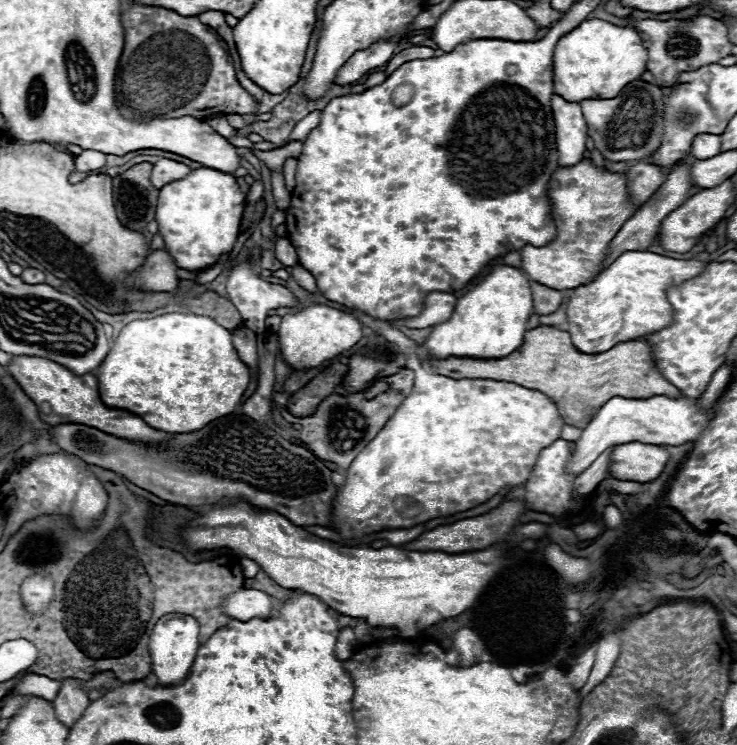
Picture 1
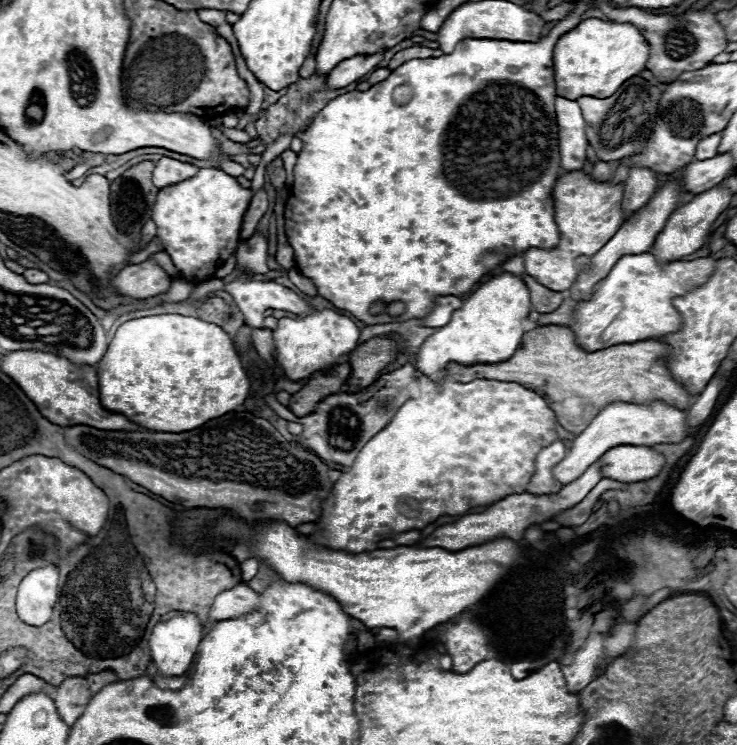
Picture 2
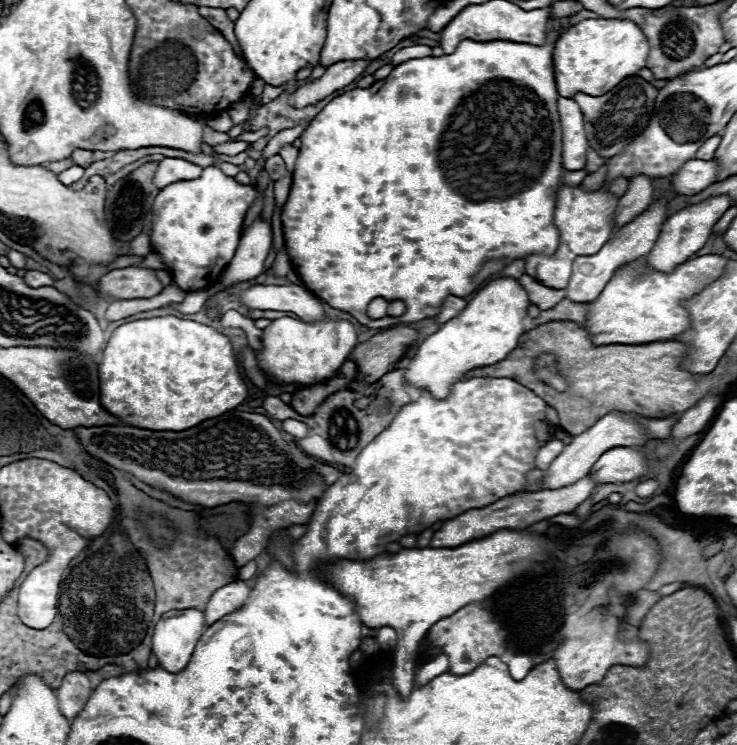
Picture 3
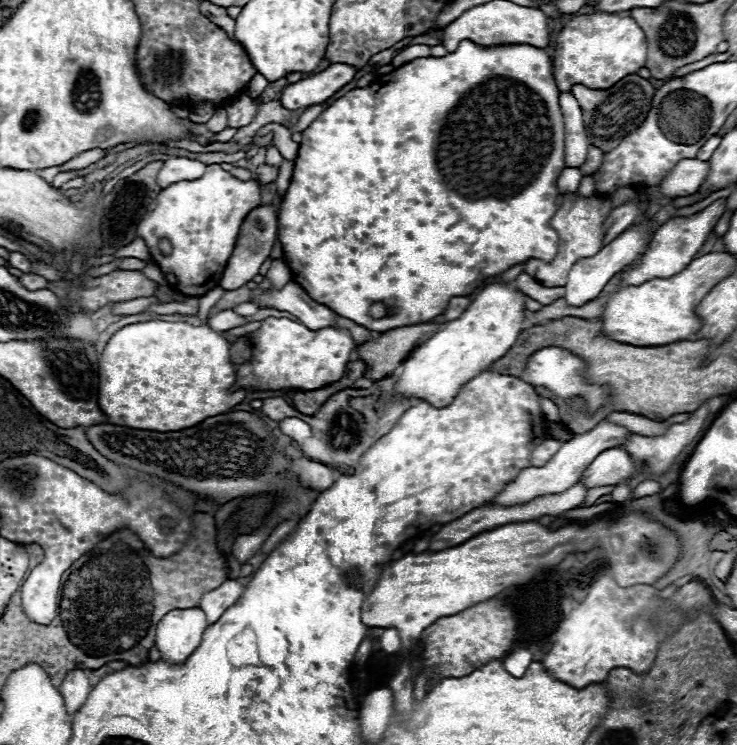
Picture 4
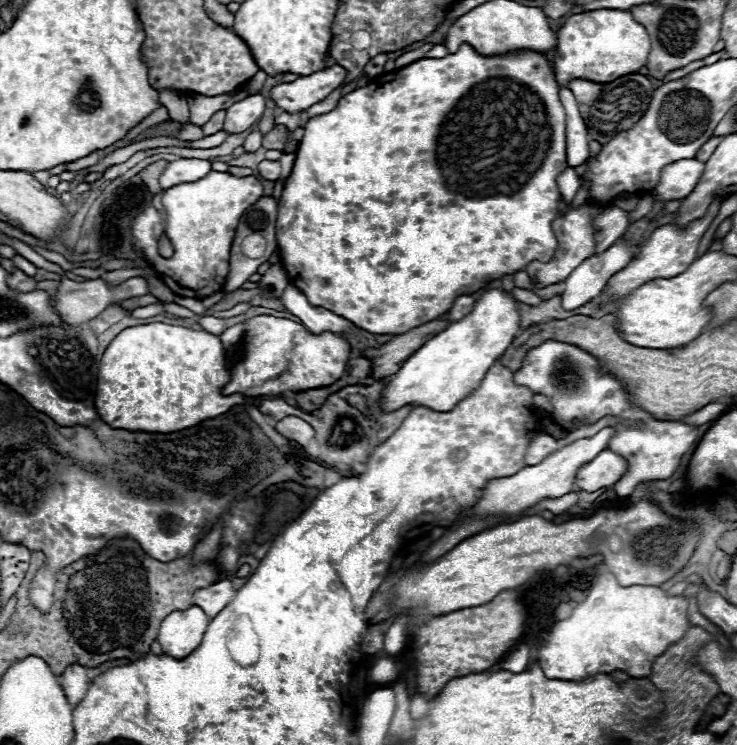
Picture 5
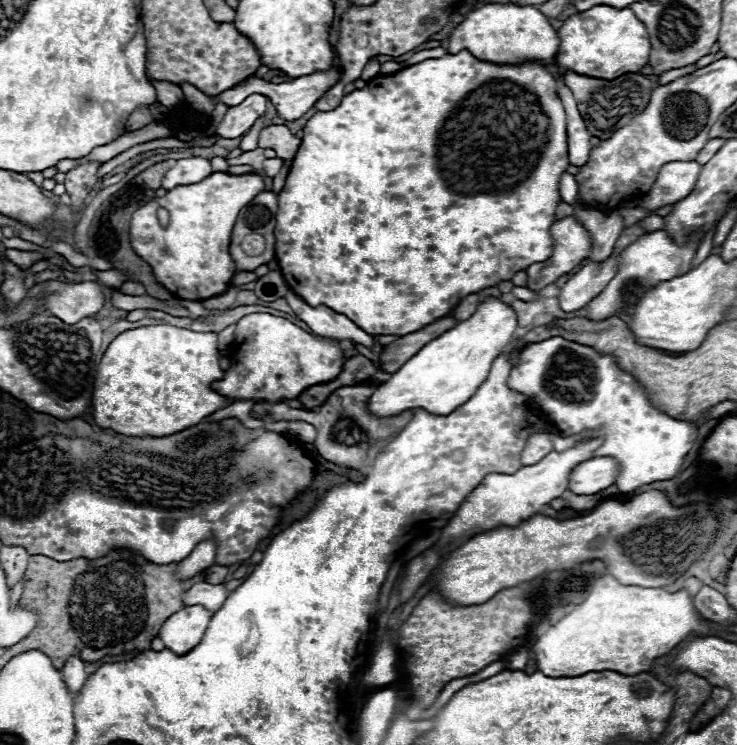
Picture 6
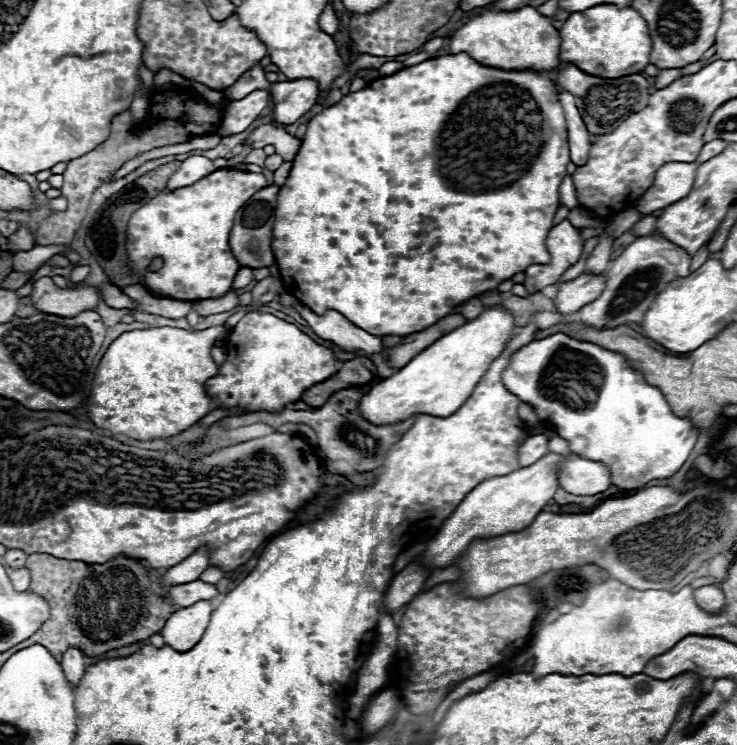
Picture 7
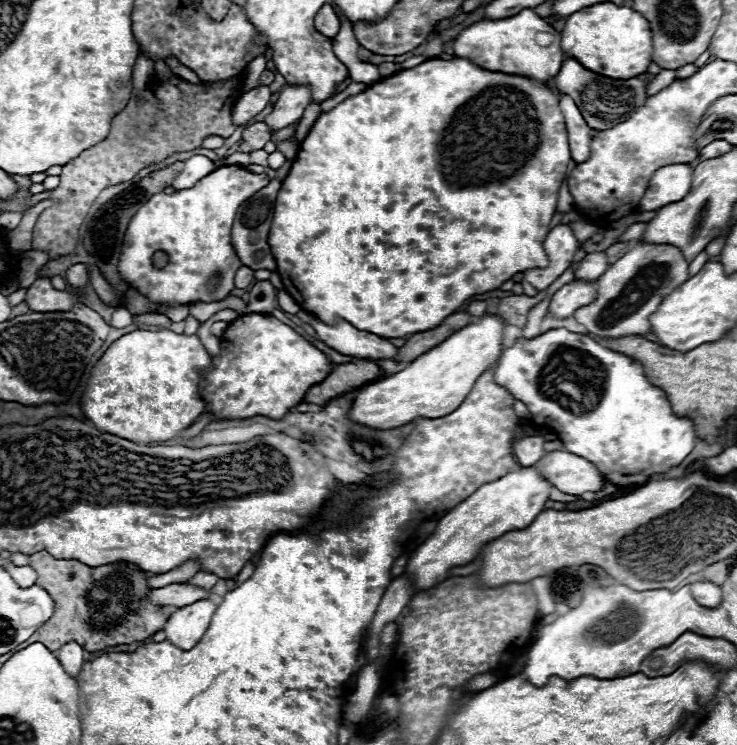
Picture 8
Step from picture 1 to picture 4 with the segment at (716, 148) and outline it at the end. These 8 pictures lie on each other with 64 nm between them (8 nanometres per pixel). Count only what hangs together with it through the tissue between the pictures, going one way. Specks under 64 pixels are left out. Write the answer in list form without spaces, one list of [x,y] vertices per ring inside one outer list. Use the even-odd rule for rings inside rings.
[[[712,136],[700,150],[698,150],[698,160],[710,160],[710,156],[712,156],[712,152],[718,148],[718,144],[720,144],[720,136]]]

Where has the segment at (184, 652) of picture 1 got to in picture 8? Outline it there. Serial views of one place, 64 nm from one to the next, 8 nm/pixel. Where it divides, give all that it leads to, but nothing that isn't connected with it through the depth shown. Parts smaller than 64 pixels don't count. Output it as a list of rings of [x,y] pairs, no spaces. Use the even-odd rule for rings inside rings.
[[[210,598],[198,600],[184,608],[178,608],[164,626],[166,640],[170,640],[180,650],[194,648],[198,644],[198,640],[204,636],[216,608],[218,606]]]

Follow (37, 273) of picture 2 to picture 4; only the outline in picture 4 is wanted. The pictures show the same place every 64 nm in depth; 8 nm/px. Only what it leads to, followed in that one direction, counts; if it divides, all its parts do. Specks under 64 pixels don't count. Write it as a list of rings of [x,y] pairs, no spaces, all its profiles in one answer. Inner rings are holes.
[[[22,274],[22,276],[18,276],[18,280],[20,280],[20,284],[22,284],[24,288],[28,288],[28,290],[38,290],[38,288],[44,288],[44,286],[48,284],[46,278],[36,276],[36,274]]]

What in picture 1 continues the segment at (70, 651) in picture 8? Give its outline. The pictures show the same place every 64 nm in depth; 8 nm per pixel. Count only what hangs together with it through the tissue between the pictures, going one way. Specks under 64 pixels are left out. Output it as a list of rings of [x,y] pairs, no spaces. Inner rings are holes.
[[[70,678],[70,680],[64,680],[52,704],[58,720],[70,728],[84,714],[84,710],[90,704],[90,698],[88,698],[88,692],[78,684],[78,680]]]

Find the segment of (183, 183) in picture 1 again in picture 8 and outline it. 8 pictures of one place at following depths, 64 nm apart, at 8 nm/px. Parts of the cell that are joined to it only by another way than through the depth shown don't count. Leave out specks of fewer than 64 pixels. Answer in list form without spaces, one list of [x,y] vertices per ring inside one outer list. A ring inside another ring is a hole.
[[[220,166],[214,172],[210,172],[206,178],[202,178],[194,188],[188,190],[176,190],[174,194],[154,194],[130,220],[128,230],[124,234],[122,242],[122,254],[118,260],[118,272],[124,278],[124,282],[138,290],[142,296],[150,300],[154,308],[160,306],[182,306],[182,304],[194,304],[194,302],[218,302],[224,300],[234,290],[234,274],[242,266],[240,258],[236,256],[232,244],[230,244],[230,230],[234,216],[242,202],[252,198],[258,190],[268,186],[270,178],[266,174],[254,174],[242,166]],[[154,252],[166,252],[170,256],[166,268],[154,268],[152,256]],[[214,272],[222,272],[224,278],[216,286],[214,292],[208,290],[208,280]]]

